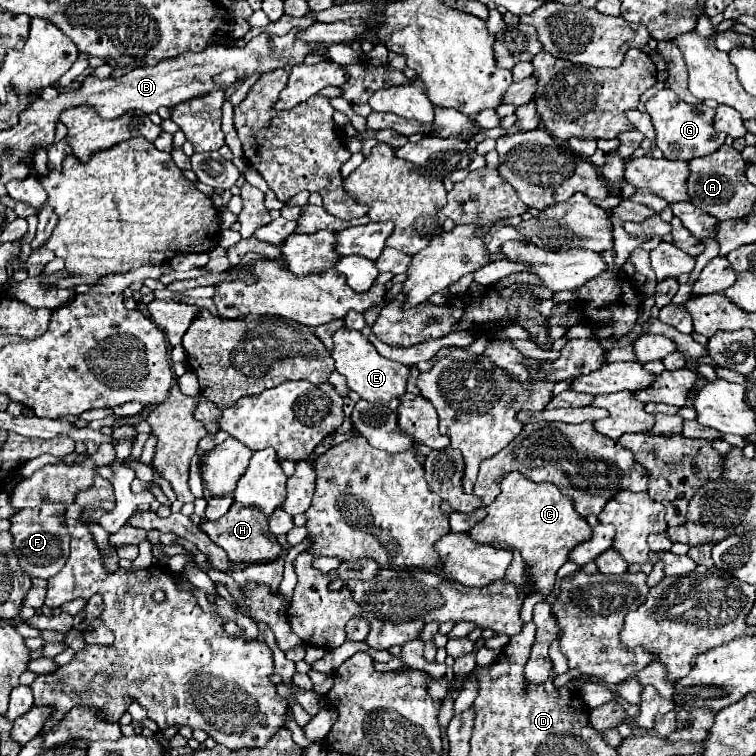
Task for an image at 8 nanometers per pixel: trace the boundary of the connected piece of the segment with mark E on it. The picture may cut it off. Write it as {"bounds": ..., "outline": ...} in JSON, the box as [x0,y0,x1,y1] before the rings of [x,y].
{"bounds":[331,327,409,411],"outline":[[[343,327],[333,333],[333,343],[335,349],[331,351],[331,357],[335,359],[335,369],[347,379],[347,387],[355,391],[361,399],[381,403],[383,407],[397,411],[397,407],[401,405],[401,395],[405,395],[407,391],[409,367],[379,355],[377,349],[359,331],[349,331]]]}

